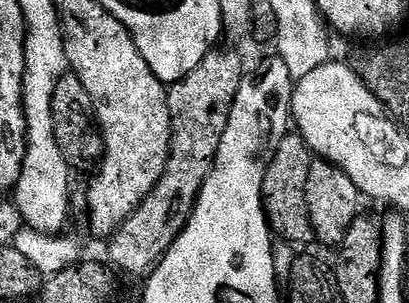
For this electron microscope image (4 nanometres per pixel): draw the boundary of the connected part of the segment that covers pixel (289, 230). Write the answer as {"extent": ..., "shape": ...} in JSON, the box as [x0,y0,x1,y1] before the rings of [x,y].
{"extent":[262,133,316,243],"shape":[[[288,133],[275,153],[264,181],[262,201],[266,204],[266,218],[275,232],[280,231],[294,243],[310,243],[316,239],[314,218],[310,216],[310,170],[315,161],[301,134]]]}

